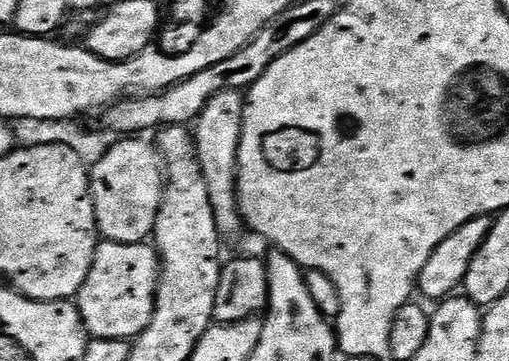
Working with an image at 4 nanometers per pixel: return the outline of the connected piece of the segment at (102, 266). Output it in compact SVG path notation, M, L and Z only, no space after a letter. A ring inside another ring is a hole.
M100 240L95 247L93 267L77 294L79 313L92 338L134 339L149 327L155 314L155 296L159 290L161 258L151 243L121 243Z

